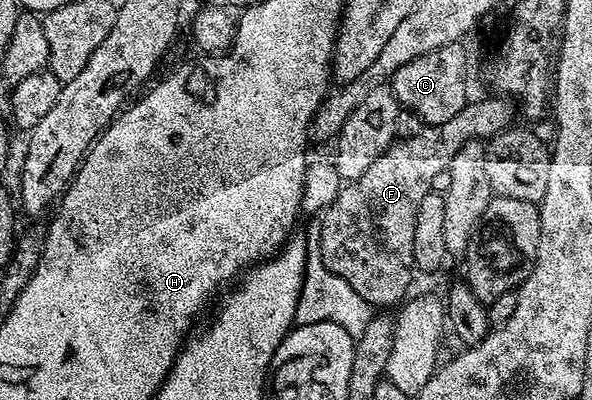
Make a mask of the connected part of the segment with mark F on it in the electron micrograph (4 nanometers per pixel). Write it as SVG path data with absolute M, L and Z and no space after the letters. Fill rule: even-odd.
M504 98L469 101L462 112L446 120L446 124L425 126L422 132L418 132L418 136L393 142L386 152L382 152L382 156L378 156L378 160L374 160L374 164L370 164L367 172L362 172L362 176L358 176L354 182L341 185L339 196L323 211L324 219L318 222L322 264L326 264L330 272L342 276L342 280L346 280L346 284L350 284L350 288L354 288L354 292L358 292L358 296L362 296L362 300L366 300L369 306L395 307L409 297L408 285L414 275L414 220L418 220L418 207L432 193L434 176L448 169L450 160L458 156L462 144L475 138L491 140L500 131L509 129L512 110L514 114L513 103L509 102Z

